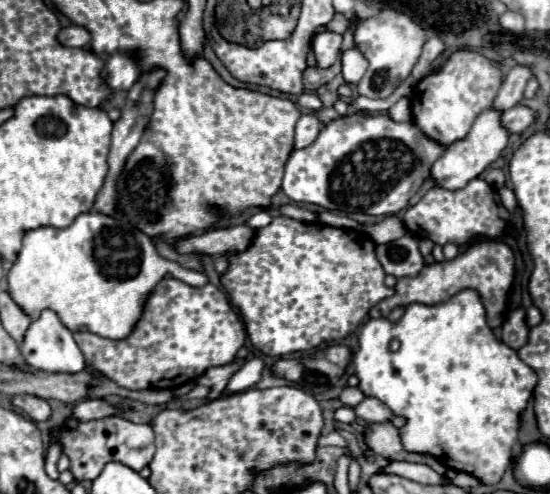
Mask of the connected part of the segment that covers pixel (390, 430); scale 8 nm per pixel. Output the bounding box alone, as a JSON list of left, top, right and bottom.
[366,421,446,475]

